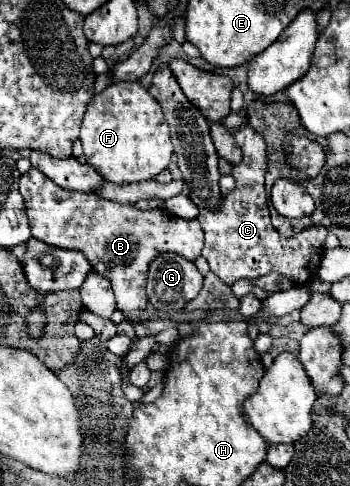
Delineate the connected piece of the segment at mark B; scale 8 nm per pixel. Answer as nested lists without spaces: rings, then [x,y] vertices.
[[[30,169],[26,175],[20,177],[20,193],[26,203],[26,215],[32,229],[32,237],[58,247],[58,249],[72,249],[84,253],[88,263],[92,265],[92,271],[100,273],[102,277],[108,277],[112,283],[112,291],[116,295],[116,309],[124,313],[126,319],[132,319],[140,315],[148,307],[146,297],[146,275],[150,263],[160,253],[178,253],[186,257],[188,261],[196,261],[200,257],[200,249],[204,245],[204,231],[200,229],[200,223],[186,221],[180,217],[172,217],[164,209],[154,211],[142,211],[134,205],[122,205],[116,201],[100,199],[96,193],[82,193],[82,191],[68,191],[58,187],[54,181],[48,181],[48,177],[40,175],[38,169]]]

